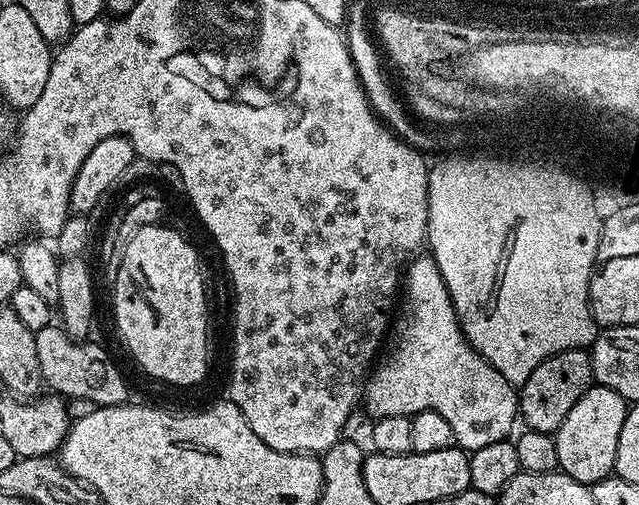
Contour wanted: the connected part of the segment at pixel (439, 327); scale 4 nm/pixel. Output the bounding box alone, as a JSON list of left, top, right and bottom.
[364,256,520,451]

